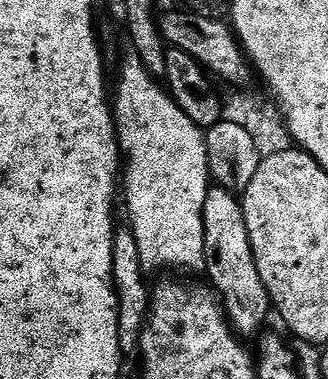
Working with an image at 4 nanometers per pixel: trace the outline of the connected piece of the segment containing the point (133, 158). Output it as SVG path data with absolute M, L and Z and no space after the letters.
M127 47L122 58L118 88L112 94L112 116L122 159L122 202L128 209L128 222L134 240L138 240L138 256L145 271L200 270L204 264L204 225L202 208L210 189L208 172L208 140L205 131L178 108L178 104L142 64L138 52Z

